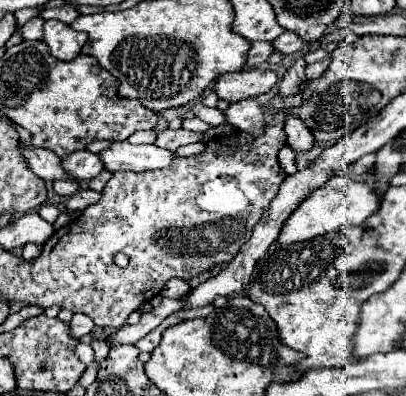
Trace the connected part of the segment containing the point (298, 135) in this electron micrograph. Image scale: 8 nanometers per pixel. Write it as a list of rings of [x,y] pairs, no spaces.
[[[286,114],[284,122],[286,122],[284,130],[286,130],[286,136],[288,136],[288,146],[292,150],[310,150],[314,136],[308,130],[308,126],[300,118],[296,118],[296,116],[292,118],[290,114]]]

